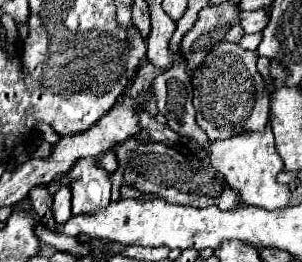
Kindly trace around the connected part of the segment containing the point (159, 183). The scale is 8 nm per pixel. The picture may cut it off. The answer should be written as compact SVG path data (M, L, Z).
M135 137L117 145L113 149L119 159L119 167L125 173L125 181L137 187L143 193L157 195L175 205L189 205L189 207L219 207L223 211L231 211L239 207L239 195L231 191L223 179L219 179L219 171L215 167L201 163L177 147L167 147L163 143L139 143Z

